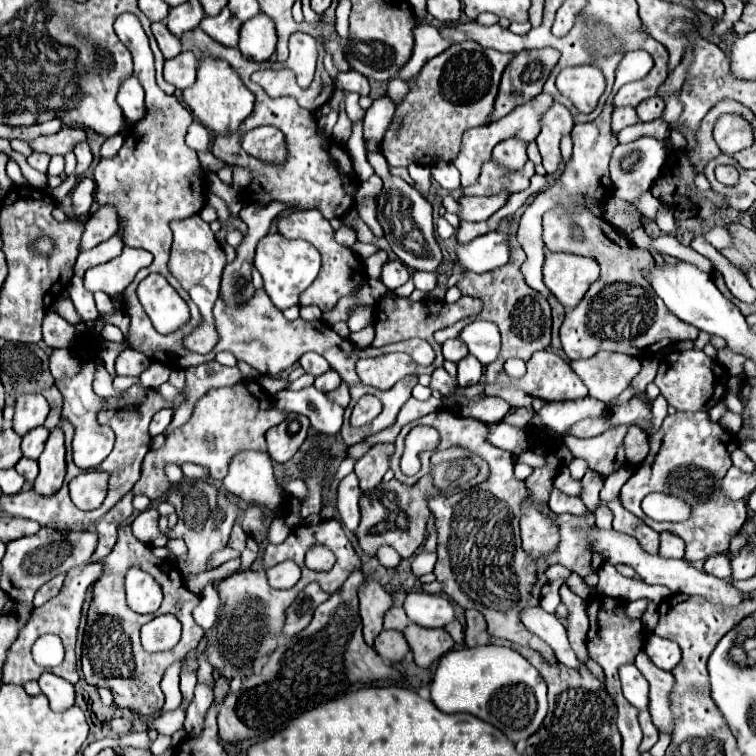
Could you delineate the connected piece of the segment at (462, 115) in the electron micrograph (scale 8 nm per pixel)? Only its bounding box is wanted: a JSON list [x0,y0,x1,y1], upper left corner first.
[380,40,512,166]

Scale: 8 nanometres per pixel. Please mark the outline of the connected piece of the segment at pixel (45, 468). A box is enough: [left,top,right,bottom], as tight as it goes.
[34,426,66,496]

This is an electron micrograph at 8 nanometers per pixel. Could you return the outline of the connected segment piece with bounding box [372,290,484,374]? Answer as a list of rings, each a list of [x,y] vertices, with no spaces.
[[[386,292],[382,298],[380,298],[380,302],[378,302],[378,306],[376,306],[376,312],[374,312],[374,330],[376,330],[376,336],[374,336],[374,342],[372,342],[372,346],[376,346],[376,348],[382,348],[382,346],[386,346],[386,344],[392,344],[392,342],[400,342],[400,340],[408,340],[408,338],[422,338],[422,340],[426,340],[432,348],[434,348],[434,352],[436,352],[436,360],[430,364],[430,366],[426,366],[426,368],[422,368],[420,372],[422,374],[430,374],[432,370],[436,370],[436,368],[440,368],[442,366],[442,352],[440,352],[440,344],[434,340],[434,332],[436,330],[440,330],[440,328],[446,328],[446,326],[452,326],[454,322],[458,322],[458,320],[464,320],[464,318],[476,318],[478,314],[480,314],[480,310],[482,310],[484,306],[480,304],[480,300],[476,300],[476,298],[460,298],[458,302],[454,302],[454,304],[448,304],[448,302],[444,302],[444,300],[422,300],[422,302],[412,302],[410,298],[404,298],[404,296],[398,296],[396,292]]]

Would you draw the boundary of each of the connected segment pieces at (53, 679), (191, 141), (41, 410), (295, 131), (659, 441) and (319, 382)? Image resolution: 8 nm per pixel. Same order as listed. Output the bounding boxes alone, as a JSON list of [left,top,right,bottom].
[[38,672,74,712],[186,122,210,152],[14,394,48,436],[186,28,358,220],[610,396,748,562],[314,370,342,392]]

